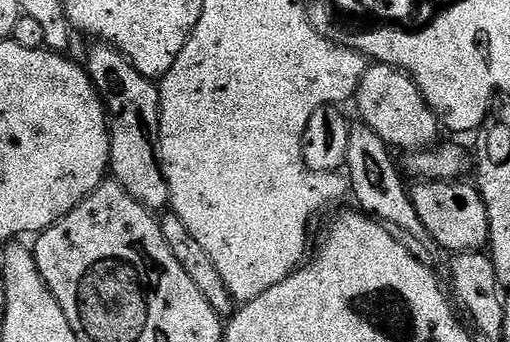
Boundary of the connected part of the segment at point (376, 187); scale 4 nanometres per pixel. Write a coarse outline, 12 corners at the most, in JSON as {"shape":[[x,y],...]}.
{"shape":[[366,124],[348,134],[348,188],[365,215],[437,269],[390,145]]}

